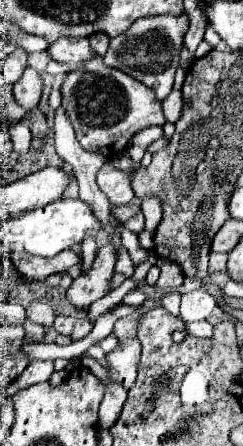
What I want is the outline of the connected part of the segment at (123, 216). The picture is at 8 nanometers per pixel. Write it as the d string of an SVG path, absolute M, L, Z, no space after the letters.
M132 200L132 202L128 202L128 204L122 206L110 205L110 211L121 222L130 220L134 214L138 214L138 210L140 210L140 202L138 202L138 200Z

